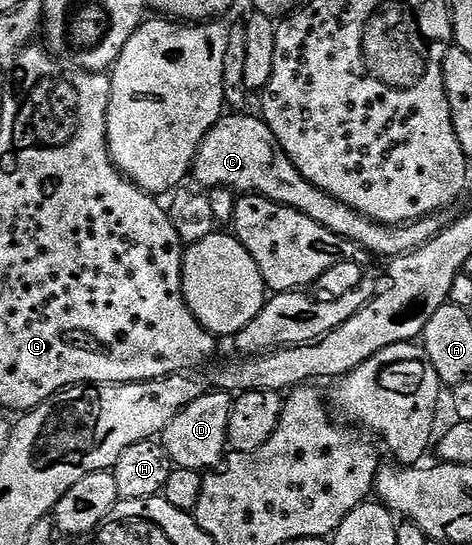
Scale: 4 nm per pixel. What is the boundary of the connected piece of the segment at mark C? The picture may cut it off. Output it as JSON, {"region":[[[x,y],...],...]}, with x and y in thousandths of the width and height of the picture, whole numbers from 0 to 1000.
{"region":[[[477,207],[464,224],[430,251],[409,297],[407,327],[428,336],[428,345],[485,343],[496,354],[555,358],[574,369],[614,380],[659,406],[676,406],[684,420],[701,420],[718,435],[744,442],[754,453],[767,453],[784,470],[824,468],[839,472],[860,468],[864,461],[905,450],[924,431],[951,415],[956,402],[949,393],[928,391],[883,402],[875,409],[835,413],[828,409],[797,409],[769,391],[744,383],[744,376],[727,376],[701,354],[684,354],[608,288],[608,281],[591,266],[583,244],[561,228],[561,220],[519,207]]]}

